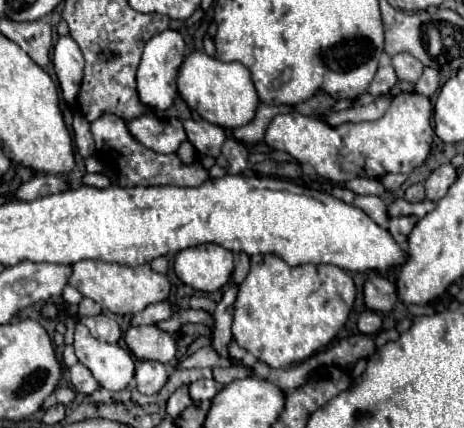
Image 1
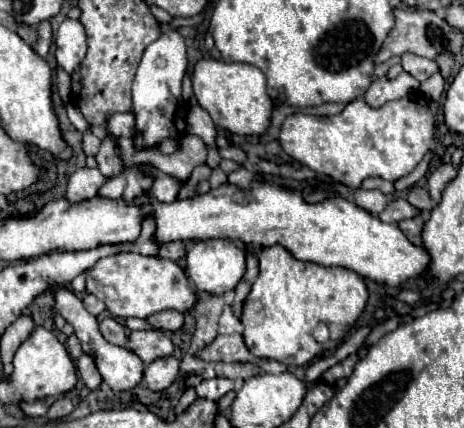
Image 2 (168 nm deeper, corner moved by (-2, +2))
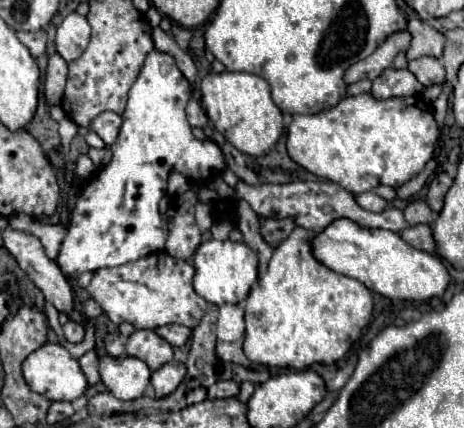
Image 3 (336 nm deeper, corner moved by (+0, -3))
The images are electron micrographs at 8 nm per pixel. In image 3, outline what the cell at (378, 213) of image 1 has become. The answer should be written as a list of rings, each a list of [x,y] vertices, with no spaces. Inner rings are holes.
[[[367,191],[367,193],[357,195],[355,201],[357,201],[365,211],[373,211],[373,213],[381,213],[381,211],[387,207],[387,201],[381,199],[379,195],[375,195],[373,191]]]

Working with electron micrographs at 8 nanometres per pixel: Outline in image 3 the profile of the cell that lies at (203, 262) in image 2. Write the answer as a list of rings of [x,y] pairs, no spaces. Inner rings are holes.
[[[209,239],[197,247],[193,255],[193,267],[195,267],[193,277],[195,291],[215,305],[239,303],[241,299],[247,297],[251,285],[257,281],[257,255],[245,243]]]

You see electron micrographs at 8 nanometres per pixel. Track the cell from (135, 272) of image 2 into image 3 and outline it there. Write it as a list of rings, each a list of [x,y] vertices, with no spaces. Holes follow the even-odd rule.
[[[157,251],[133,263],[95,271],[87,291],[115,325],[127,321],[135,329],[155,329],[179,323],[193,329],[199,325],[207,307],[207,301],[193,289],[193,273],[195,269],[189,261],[177,261],[165,251]]]

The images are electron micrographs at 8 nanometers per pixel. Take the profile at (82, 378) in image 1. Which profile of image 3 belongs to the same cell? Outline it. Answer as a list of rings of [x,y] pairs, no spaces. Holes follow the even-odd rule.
[[[87,351],[87,353],[79,359],[79,365],[81,365],[81,371],[85,373],[89,385],[95,385],[95,383],[101,381],[99,371],[97,371],[97,353],[95,353],[95,351]]]

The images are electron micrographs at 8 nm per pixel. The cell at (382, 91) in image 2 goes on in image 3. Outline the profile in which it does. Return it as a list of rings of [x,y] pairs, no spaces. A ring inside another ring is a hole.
[[[385,69],[375,81],[371,95],[375,99],[391,99],[391,97],[407,97],[407,95],[419,95],[425,87],[409,73],[409,69]]]

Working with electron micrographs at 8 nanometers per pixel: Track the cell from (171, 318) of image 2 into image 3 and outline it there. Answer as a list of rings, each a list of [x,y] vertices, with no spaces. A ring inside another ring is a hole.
[[[163,325],[163,327],[157,327],[155,333],[159,337],[163,337],[165,341],[169,341],[171,345],[181,347],[181,345],[187,343],[187,339],[191,335],[191,329],[185,327],[185,325]]]

